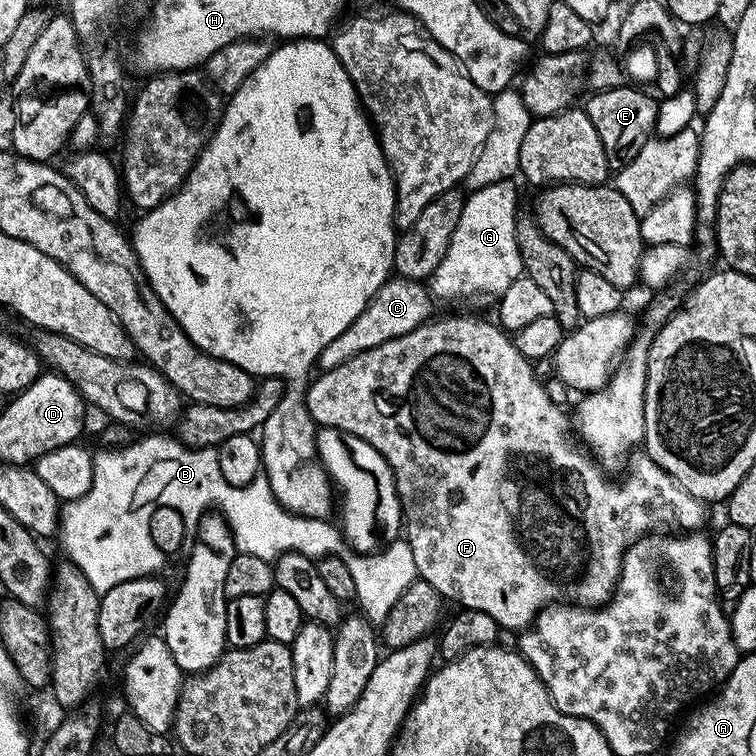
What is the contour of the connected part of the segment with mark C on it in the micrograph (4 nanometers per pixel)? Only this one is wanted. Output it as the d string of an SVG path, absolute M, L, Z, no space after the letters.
M390 278L374 294L374 298L368 300L368 305L326 346L326 350L318 353L318 368L320 372L334 370L342 362L354 358L354 354L362 354L374 346L382 346L382 342L390 342L390 338L398 338L402 334L410 334L420 324L427 324L433 315L432 304L433 297L429 289L419 280L402 280L399 278Z

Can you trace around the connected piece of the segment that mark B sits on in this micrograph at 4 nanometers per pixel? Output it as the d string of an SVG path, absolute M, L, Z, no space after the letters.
M148 434L148 435L152 435L152 436L146 437L145 440L137 440L136 438L136 439L133 439L129 443L125 443L123 446L117 447L115 450L106 450L110 452L99 453L97 451L95 453L94 463L92 465L92 485L90 486L90 490L86 490L86 494L82 494L82 498L78 498L77 500L67 501L67 503L65 503L62 508L62 527L59 529L59 532L58 532L58 541L60 540L61 546L64 547L65 554L68 555L65 557L67 557L67 559L70 561L70 563L72 563L72 565L74 565L75 568L77 568L78 570L82 570L82 574L86 578L86 582L94 589L96 593L103 594L105 592L109 592L111 588L113 588L114 586L118 586L122 582L126 582L127 580L133 580L134 578L142 578L145 574L151 573L153 570L156 570L156 567L158 567L159 564L163 562L163 560L166 560L165 553L160 552L158 550L158 546L154 546L154 538L150 538L150 514L152 513L152 509L157 508L158 506L170 506L174 510L178 510L182 514L182 518L184 519L185 529L194 530L197 528L197 526L200 525L200 517L205 515L205 513L207 513L209 509L211 509L208 507L210 507L211 504L213 504L214 507L220 508L221 513L219 512L219 515L222 517L222 520L223 520L222 515L224 515L225 522L228 523L230 527L232 527L232 540L234 543L237 544L235 547L239 549L239 551L245 552L246 554L258 554L258 558L262 558L263 560L267 560L269 562L275 562L276 559L278 559L278 557L280 557L281 554L284 552L297 552L298 554L302 554L303 556L311 556L313 558L323 558L326 556L340 556L341 555L342 550L340 550L340 544L342 548L342 536L341 536L341 533L338 531L337 525L335 523L333 523L334 525L332 525L332 522L329 522L327 519L315 520L314 517L298 516L293 512L289 512L287 509L285 509L284 507L282 507L282 505L279 504L278 498L274 496L274 492L272 491L271 487L269 486L267 482L247 484L246 486L242 486L241 488L235 488L234 486L230 486L230 482L226 482L226 478L222 478L222 474L218 470L218 454L216 453L215 447L188 448L186 445L180 443L177 439L171 438L171 440L167 440L167 438L164 437L164 434Z

